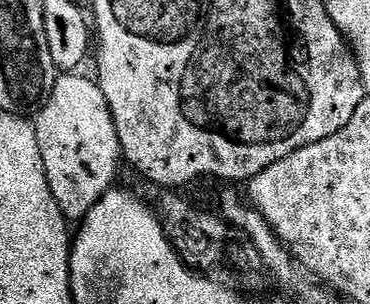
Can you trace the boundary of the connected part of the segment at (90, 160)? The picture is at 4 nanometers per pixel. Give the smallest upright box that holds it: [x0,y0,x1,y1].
[34,73,121,221]

